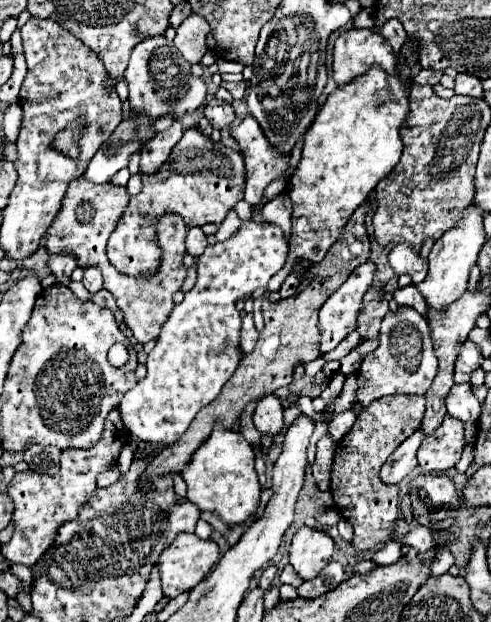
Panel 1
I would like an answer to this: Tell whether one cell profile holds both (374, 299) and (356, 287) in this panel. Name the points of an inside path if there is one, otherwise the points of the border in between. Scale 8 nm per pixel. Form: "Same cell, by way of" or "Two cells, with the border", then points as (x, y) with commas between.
Two cells, with the border (354, 330), (358, 320), (358, 313), (362, 309), (362, 299), (368, 292), (368, 289), (372, 287)

